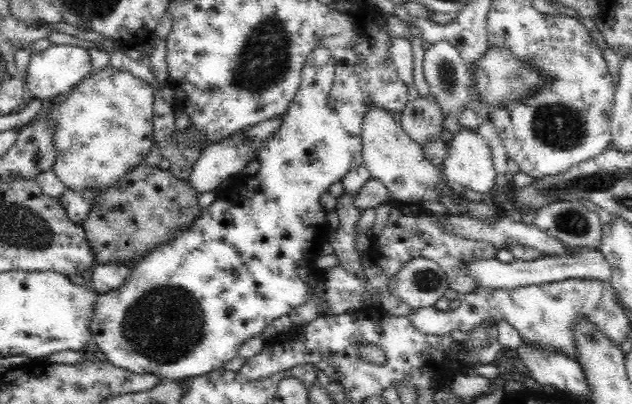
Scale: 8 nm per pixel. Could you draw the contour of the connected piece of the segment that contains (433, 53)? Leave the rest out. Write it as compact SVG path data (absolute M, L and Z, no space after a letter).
M449 42L425 45L423 67L429 94L437 99L443 116L448 112L456 116L459 106L469 106L470 69Z

